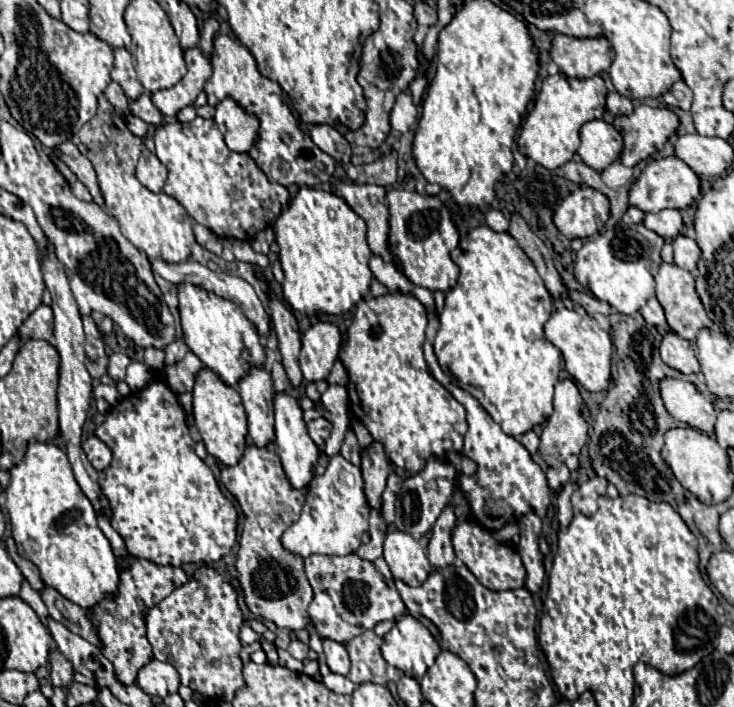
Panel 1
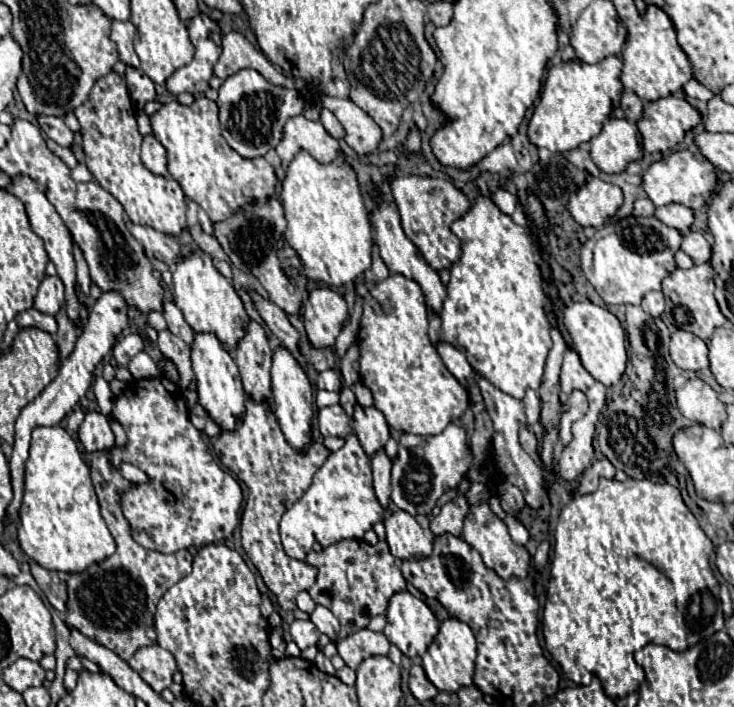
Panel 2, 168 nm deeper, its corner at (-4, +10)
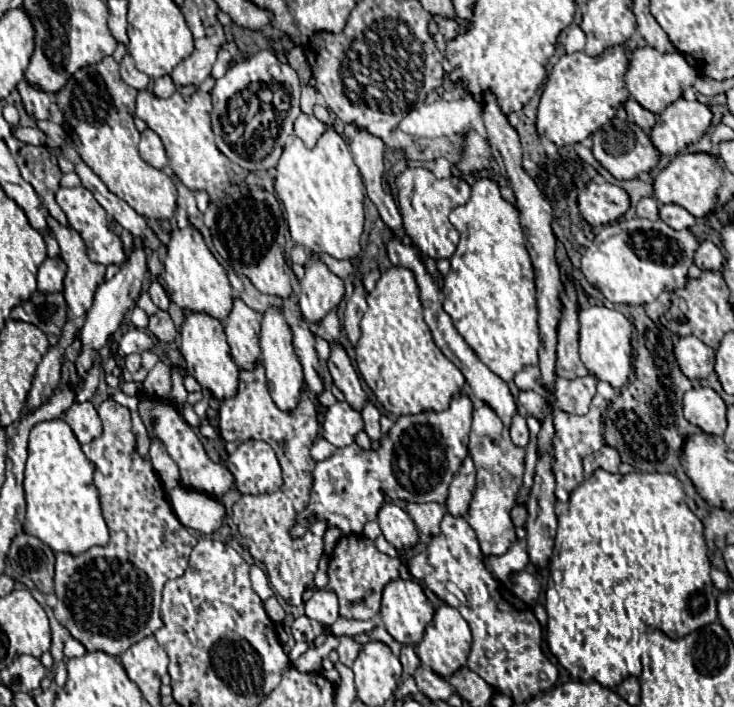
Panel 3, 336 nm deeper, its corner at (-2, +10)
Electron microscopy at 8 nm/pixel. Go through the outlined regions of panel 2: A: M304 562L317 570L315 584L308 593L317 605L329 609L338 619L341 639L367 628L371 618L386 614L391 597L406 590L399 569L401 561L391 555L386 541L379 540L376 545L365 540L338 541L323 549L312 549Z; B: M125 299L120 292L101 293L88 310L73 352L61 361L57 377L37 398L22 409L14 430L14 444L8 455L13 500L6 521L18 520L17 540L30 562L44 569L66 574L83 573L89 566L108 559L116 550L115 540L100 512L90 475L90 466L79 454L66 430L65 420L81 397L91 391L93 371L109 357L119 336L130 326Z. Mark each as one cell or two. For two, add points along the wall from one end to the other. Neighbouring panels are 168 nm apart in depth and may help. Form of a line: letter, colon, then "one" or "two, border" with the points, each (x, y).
A: one
B: two, border (62, 425), (39, 425), (31, 432), (18, 519)

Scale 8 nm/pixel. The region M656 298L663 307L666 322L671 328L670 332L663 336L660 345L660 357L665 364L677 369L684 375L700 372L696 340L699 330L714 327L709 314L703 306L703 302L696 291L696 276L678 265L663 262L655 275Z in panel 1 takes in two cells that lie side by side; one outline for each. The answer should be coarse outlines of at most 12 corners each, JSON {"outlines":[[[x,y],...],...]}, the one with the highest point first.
{"outlines":[[[663,262],[656,298],[670,332],[696,346],[714,327],[696,276]],[[677,333],[660,343],[665,364],[684,375],[700,372],[697,350]]]}

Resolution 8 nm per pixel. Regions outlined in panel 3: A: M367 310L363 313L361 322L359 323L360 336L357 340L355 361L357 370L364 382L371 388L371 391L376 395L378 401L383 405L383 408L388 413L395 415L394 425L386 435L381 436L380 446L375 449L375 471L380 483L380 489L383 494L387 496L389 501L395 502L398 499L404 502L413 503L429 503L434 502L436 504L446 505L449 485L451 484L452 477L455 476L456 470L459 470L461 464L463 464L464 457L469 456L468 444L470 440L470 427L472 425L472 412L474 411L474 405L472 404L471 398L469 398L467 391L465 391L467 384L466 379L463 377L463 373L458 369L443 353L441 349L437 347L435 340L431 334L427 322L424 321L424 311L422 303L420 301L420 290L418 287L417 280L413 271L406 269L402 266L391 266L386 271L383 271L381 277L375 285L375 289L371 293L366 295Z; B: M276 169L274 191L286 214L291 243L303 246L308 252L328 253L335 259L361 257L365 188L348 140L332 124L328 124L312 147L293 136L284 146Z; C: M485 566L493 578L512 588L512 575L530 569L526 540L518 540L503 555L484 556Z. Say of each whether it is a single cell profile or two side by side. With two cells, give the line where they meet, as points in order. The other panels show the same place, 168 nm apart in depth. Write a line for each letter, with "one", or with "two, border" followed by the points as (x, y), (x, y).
A: two, border (464, 391), (456, 393), (442, 410), (423, 409), (397, 417)
B: one
C: one

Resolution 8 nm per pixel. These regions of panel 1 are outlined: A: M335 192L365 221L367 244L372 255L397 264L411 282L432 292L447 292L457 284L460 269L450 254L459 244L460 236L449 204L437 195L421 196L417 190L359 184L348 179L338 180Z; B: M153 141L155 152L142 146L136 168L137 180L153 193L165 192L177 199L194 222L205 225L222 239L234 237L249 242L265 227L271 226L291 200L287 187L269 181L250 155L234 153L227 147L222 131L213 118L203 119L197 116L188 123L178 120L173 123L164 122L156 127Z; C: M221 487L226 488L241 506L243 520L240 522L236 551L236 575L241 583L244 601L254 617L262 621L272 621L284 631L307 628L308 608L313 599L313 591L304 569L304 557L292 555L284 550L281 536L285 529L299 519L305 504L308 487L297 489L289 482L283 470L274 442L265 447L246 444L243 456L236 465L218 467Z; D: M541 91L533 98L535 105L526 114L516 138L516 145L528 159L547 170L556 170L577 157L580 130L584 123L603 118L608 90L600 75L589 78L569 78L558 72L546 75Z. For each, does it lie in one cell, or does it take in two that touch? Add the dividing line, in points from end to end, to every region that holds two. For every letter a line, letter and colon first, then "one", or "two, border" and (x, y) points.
A: two, border (388, 188), (384, 196), (384, 205), (389, 213), (387, 240), (390, 253), (397, 263)
B: two, border (155, 152), (158, 160), (167, 171), (162, 191)
C: one
D: one

